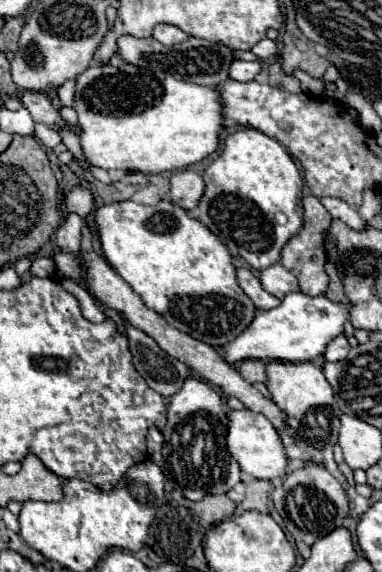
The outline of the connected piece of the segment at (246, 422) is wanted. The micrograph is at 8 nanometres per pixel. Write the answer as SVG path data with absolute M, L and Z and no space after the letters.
M230 409L226 417L228 417L226 447L228 447L228 453L238 461L242 473L248 473L256 479L272 479L282 475L282 469L286 467L288 459L284 457L284 447L280 445L278 431L272 427L272 423L264 415L252 413L248 409L242 409L242 411Z

